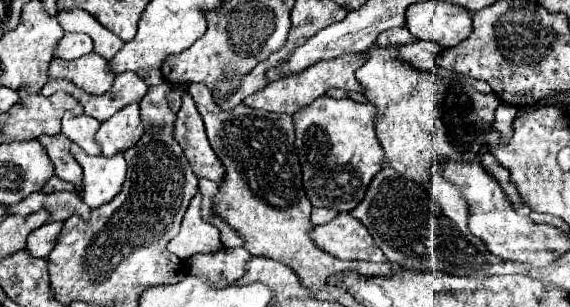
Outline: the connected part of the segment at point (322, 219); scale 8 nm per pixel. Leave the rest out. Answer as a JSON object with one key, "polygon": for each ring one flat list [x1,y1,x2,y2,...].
{"polygon":[[312,208,312,218,310,218,310,222,314,224,314,226,318,226,318,224,326,224,336,216,338,212,336,210,326,210,326,208]]}

